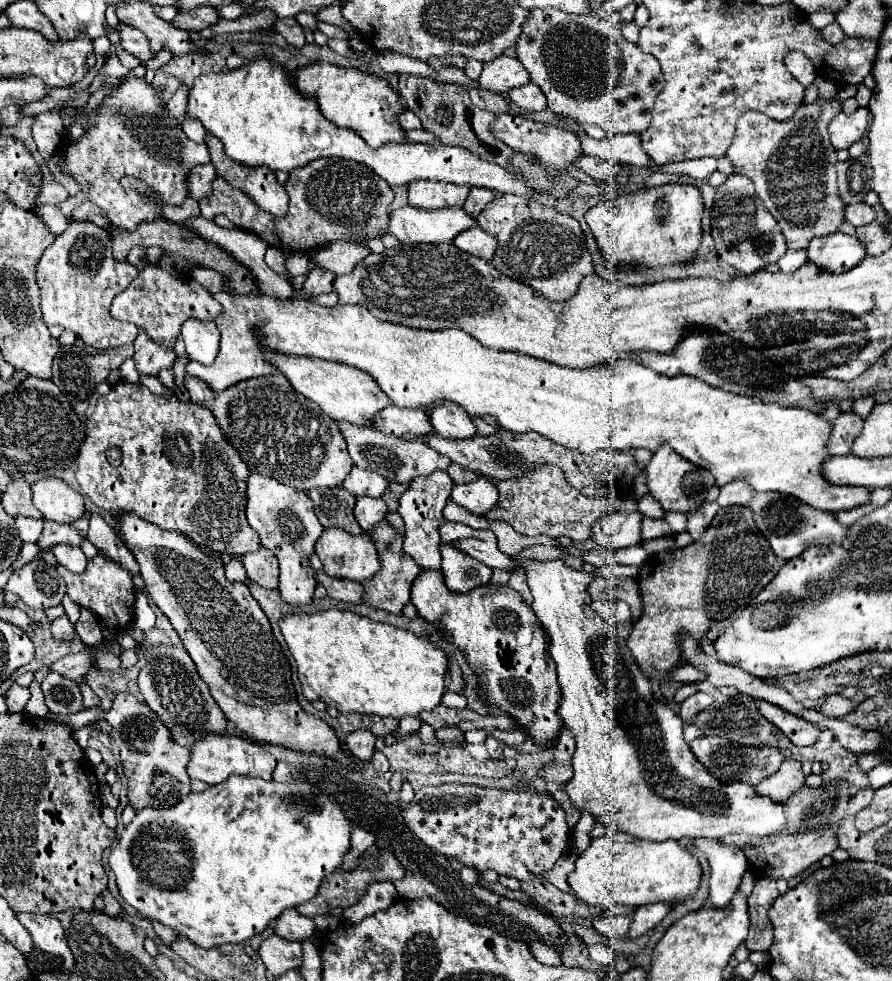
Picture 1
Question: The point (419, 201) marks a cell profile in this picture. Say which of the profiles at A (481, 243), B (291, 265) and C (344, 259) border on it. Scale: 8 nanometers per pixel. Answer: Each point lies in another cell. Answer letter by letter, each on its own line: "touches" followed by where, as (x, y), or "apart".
A: apart
B: apart
C: apart

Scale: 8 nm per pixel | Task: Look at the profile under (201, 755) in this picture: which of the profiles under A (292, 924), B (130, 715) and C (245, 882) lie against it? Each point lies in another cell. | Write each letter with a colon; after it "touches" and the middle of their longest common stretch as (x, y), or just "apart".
A: apart
B: touches (187, 764)
C: touches (241, 775)

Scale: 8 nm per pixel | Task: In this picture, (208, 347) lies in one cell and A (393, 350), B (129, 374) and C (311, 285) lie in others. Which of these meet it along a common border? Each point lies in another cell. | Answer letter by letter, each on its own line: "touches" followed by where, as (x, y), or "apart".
A: touches (218, 349)
B: apart
C: apart

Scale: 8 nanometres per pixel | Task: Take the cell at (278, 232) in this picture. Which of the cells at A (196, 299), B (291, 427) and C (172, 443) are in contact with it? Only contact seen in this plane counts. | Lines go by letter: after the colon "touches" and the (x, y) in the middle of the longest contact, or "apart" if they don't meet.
A: apart
B: apart
C: apart

